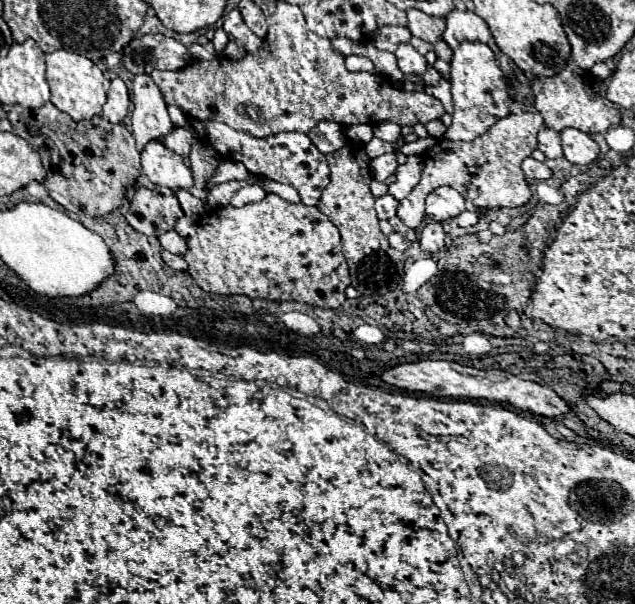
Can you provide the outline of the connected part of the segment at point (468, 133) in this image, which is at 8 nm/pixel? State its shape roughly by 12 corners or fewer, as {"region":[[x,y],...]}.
{"region":[[487,44],[451,60],[449,140],[475,140],[509,114],[507,78]]}

